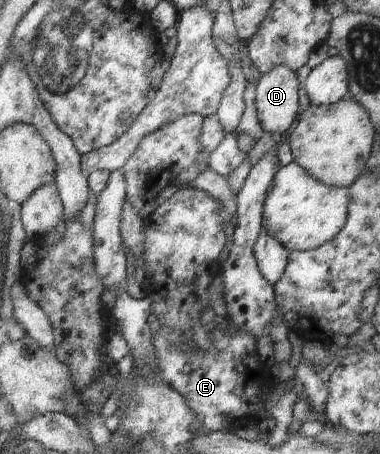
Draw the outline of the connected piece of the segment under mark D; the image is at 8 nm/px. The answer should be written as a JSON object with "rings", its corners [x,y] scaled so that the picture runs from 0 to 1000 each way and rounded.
{"rings":[[[750,145],[721,148],[674,183],[671,231],[695,289],[745,297],[782,262],[789,181],[779,159]]]}

